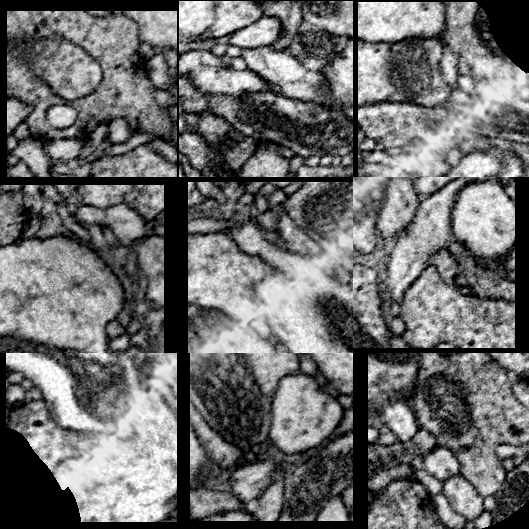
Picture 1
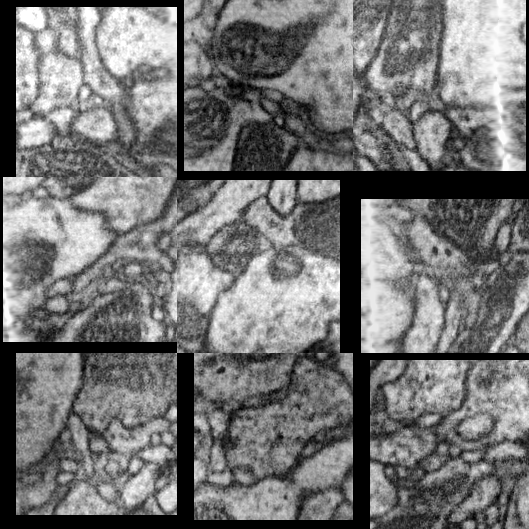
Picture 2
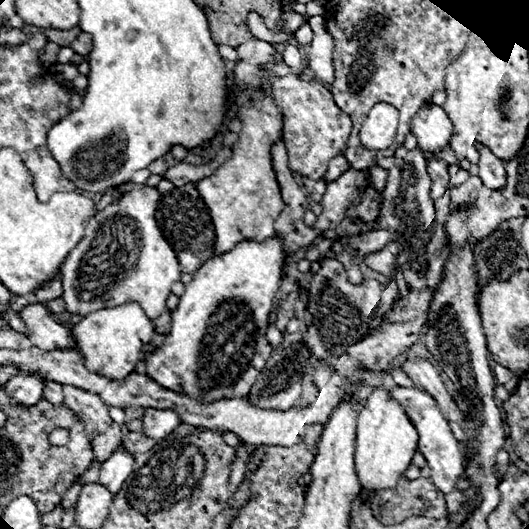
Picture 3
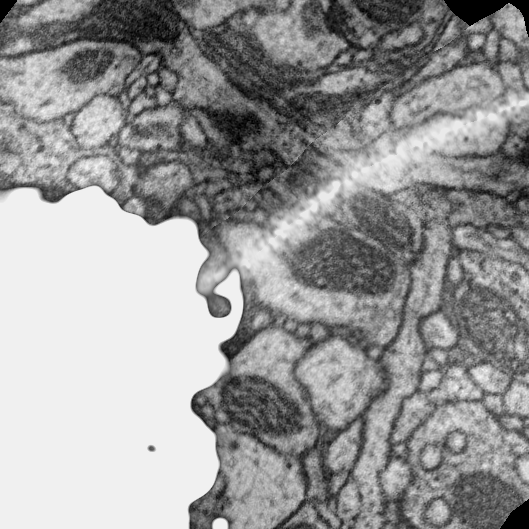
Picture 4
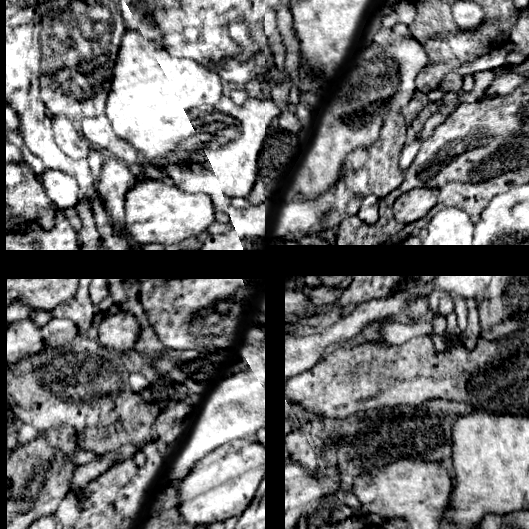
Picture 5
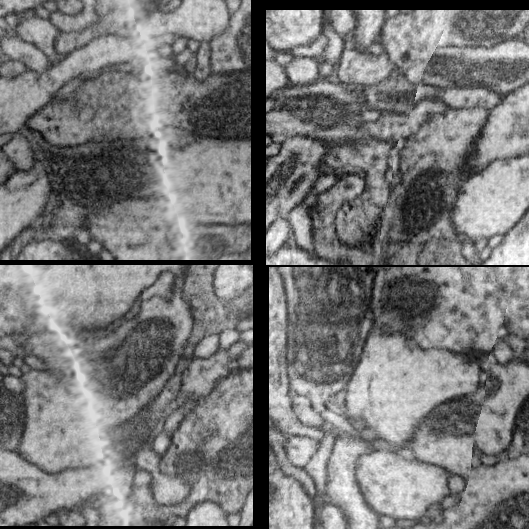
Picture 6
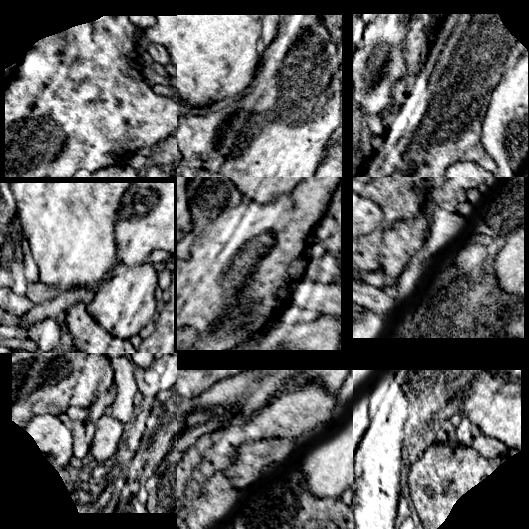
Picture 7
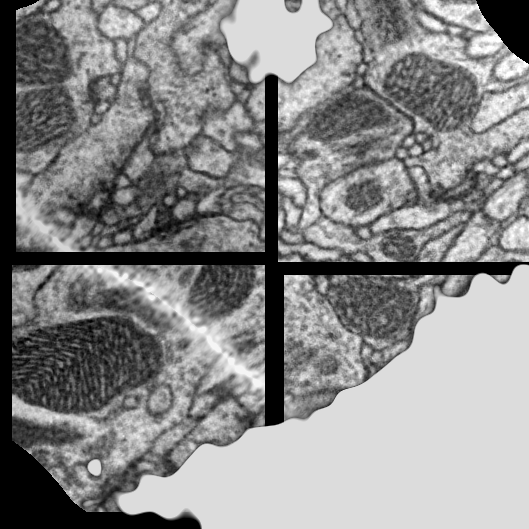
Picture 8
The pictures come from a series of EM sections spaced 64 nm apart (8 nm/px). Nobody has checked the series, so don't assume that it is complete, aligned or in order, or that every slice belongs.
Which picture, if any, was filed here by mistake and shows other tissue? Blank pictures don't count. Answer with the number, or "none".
8

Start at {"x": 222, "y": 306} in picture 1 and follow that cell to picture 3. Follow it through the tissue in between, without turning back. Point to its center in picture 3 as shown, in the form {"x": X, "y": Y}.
{"x": 243, "y": 196}

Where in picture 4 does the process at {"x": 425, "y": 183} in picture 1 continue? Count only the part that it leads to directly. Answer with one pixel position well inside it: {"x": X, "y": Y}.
{"x": 454, "y": 90}

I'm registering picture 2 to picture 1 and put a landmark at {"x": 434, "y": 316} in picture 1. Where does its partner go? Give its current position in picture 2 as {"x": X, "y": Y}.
{"x": 315, "y": 387}

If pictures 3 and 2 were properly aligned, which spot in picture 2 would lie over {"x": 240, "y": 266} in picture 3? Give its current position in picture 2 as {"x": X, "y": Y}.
{"x": 86, "y": 223}

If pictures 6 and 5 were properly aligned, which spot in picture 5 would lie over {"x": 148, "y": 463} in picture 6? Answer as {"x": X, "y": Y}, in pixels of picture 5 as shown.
{"x": 390, "y": 186}

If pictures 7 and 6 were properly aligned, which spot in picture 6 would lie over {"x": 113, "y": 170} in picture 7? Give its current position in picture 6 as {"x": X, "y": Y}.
{"x": 461, "y": 363}

